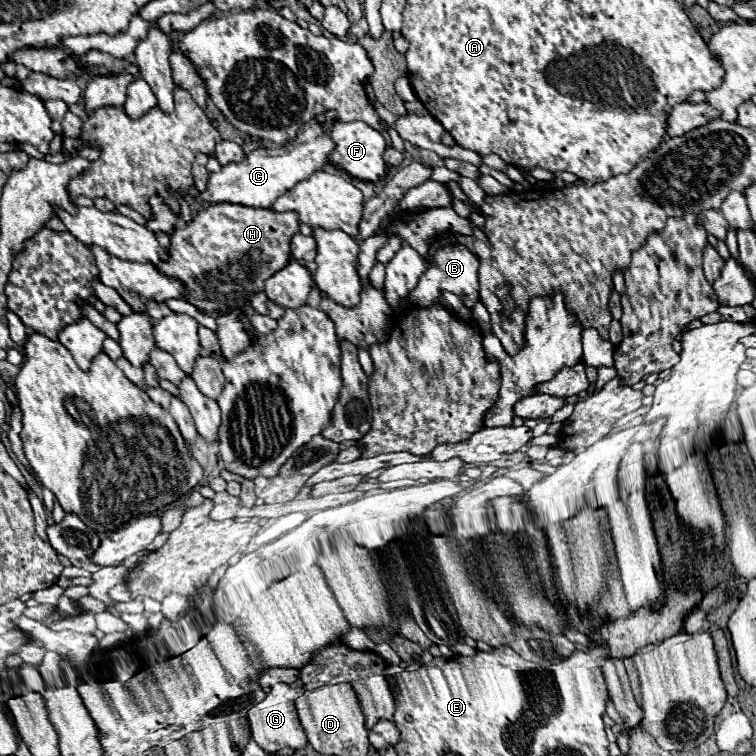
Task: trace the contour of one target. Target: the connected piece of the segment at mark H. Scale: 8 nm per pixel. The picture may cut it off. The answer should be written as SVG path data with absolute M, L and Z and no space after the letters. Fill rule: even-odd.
M212 203L204 207L190 225L184 229L174 231L170 237L168 247L168 261L164 265L158 265L158 269L164 275L178 277L184 281L190 293L192 305L196 305L200 311L228 311L228 309L242 309L244 305L250 305L250 297L264 289L264 281L280 271L288 259L290 259L290 239L298 231L298 215L294 211L278 213L274 209L256 209L246 207L238 203Z

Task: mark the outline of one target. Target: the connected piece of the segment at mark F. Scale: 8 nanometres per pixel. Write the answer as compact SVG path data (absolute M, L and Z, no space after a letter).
M350 121L350 123L336 123L332 129L332 139L336 143L336 149L332 151L330 161L338 167L342 167L346 173L350 173L352 177L358 177L362 181L380 181L386 175L386 163L382 159L384 149L386 149L386 141L382 137L380 131L372 129L370 125L364 125L364 121Z

